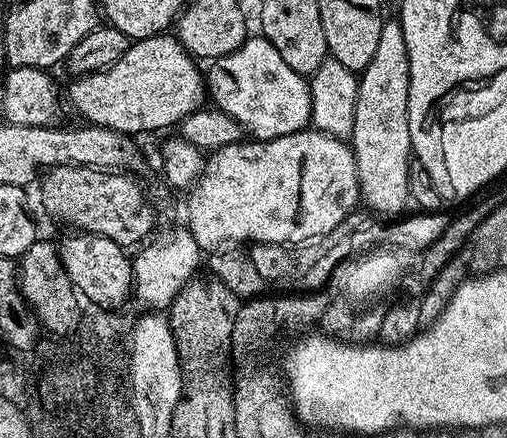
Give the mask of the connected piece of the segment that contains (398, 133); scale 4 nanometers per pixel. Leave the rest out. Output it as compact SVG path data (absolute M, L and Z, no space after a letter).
M391 17L384 20L373 60L358 78L353 127L349 138L351 152L355 154L355 164L359 166L359 194L362 202L368 203L366 206L372 212L375 210L383 215L393 215L389 217L398 216L400 214L398 211L409 203L409 177L413 164L413 152L409 137L408 87L409 55L405 46L404 31L399 21Z

